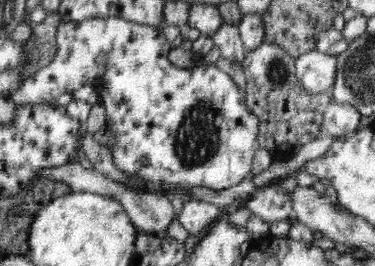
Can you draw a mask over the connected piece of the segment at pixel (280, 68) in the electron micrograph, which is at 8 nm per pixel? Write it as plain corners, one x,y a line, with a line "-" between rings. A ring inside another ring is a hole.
263,43
255,51
246,51
243,61
245,73
246,102
258,117
257,143
261,149
269,151
274,160
289,159
297,153
297,149
318,139
322,131
324,111
329,103
330,93
311,94
297,80
295,58
291,57
284,49
276,43

